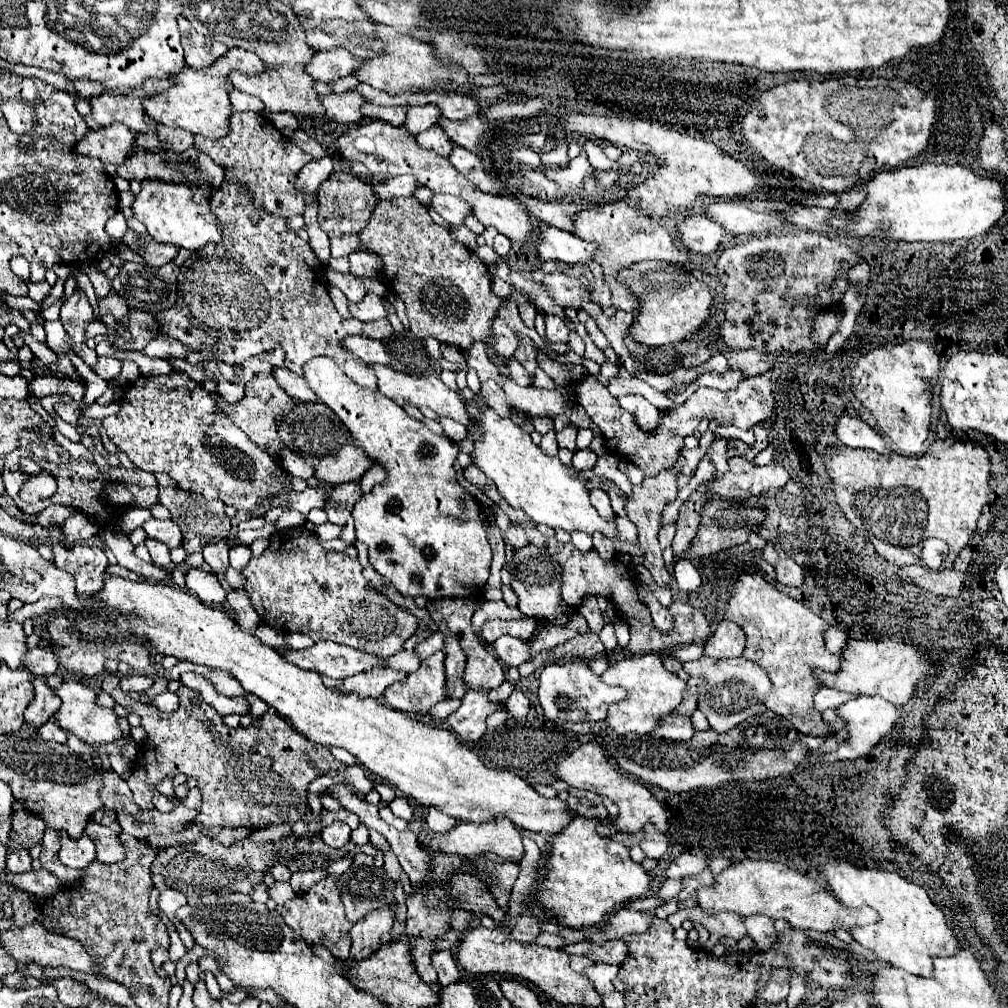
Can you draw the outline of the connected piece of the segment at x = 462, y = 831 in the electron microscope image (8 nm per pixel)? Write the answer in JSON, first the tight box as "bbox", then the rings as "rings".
{"bbox":[421,815,525,859],"rings":[[[497,815],[483,823],[459,821],[451,831],[441,833],[441,835],[427,835],[421,841],[429,851],[445,851],[451,855],[461,855],[461,857],[473,857],[473,855],[481,855],[481,853],[495,853],[503,859],[523,859],[525,857],[525,851],[521,845],[521,835],[519,835],[517,827],[513,825],[513,821],[509,821],[503,815]]]}

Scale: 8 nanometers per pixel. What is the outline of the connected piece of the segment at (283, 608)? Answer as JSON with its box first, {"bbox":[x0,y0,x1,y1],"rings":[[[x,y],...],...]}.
{"bbox":[241,527,421,657],"rings":[[[307,527],[273,533],[265,553],[253,557],[241,573],[245,577],[245,591],[249,593],[251,605],[261,617],[261,623],[277,629],[283,635],[293,631],[309,633],[309,637],[315,641],[337,641],[371,655],[391,657],[403,649],[403,643],[417,631],[421,623],[421,619],[411,615],[409,609],[389,601],[363,577],[363,567],[357,561],[355,549],[349,549],[349,553],[327,553],[319,545],[317,535],[313,531],[307,533]]]}

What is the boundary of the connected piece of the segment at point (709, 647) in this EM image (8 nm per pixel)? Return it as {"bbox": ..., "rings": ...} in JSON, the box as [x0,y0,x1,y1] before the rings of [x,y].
{"bbox":[705,621,745,659],"rings":[[[721,621],[705,643],[705,655],[723,659],[723,657],[741,657],[745,651],[745,631],[733,621]]]}

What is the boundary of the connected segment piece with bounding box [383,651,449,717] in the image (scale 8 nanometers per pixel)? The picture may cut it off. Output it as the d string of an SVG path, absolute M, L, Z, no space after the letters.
M437 651L423 659L421 667L405 681L389 685L383 699L389 707L409 715L429 715L429 709L449 697L445 677L445 651Z

